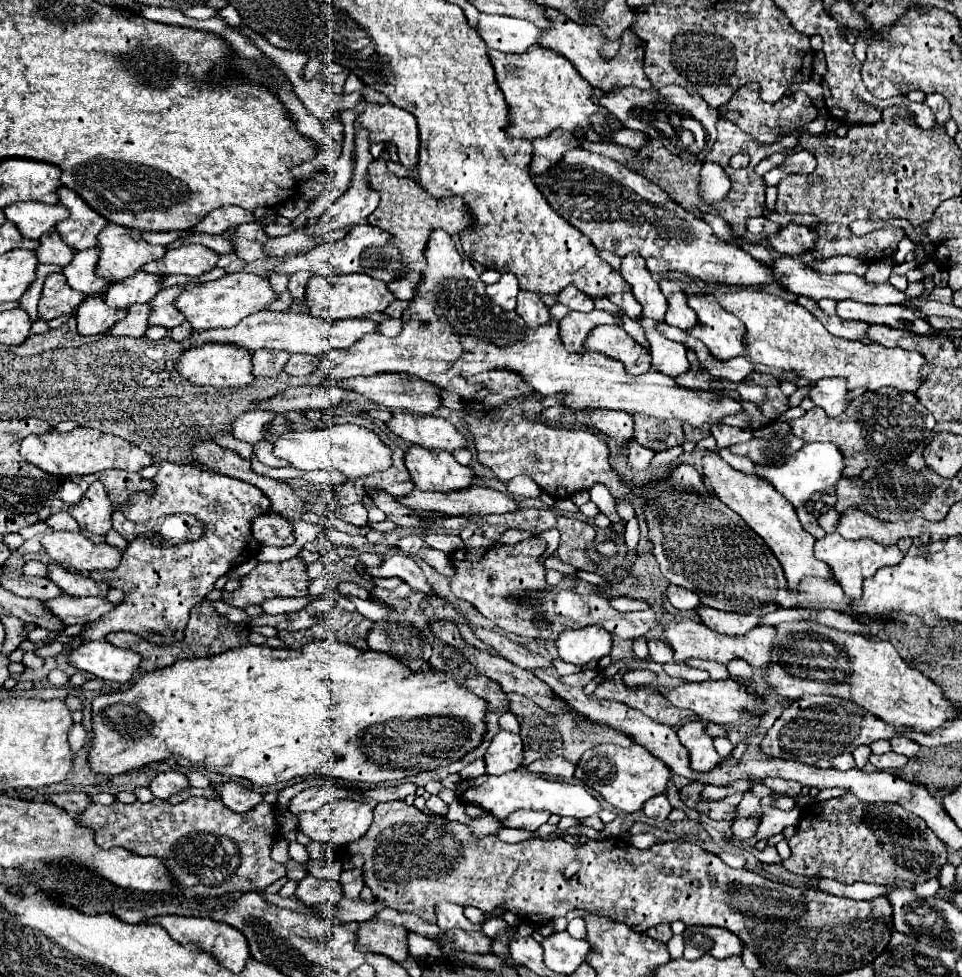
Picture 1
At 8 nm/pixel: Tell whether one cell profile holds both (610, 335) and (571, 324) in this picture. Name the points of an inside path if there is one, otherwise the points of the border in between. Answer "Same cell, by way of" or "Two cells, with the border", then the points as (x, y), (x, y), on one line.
Two cells, with the border (582, 353), (582, 347), (585, 343), (585, 338), (587, 338), (589, 332), (591, 332), (593, 328), (602, 325), (615, 325)

